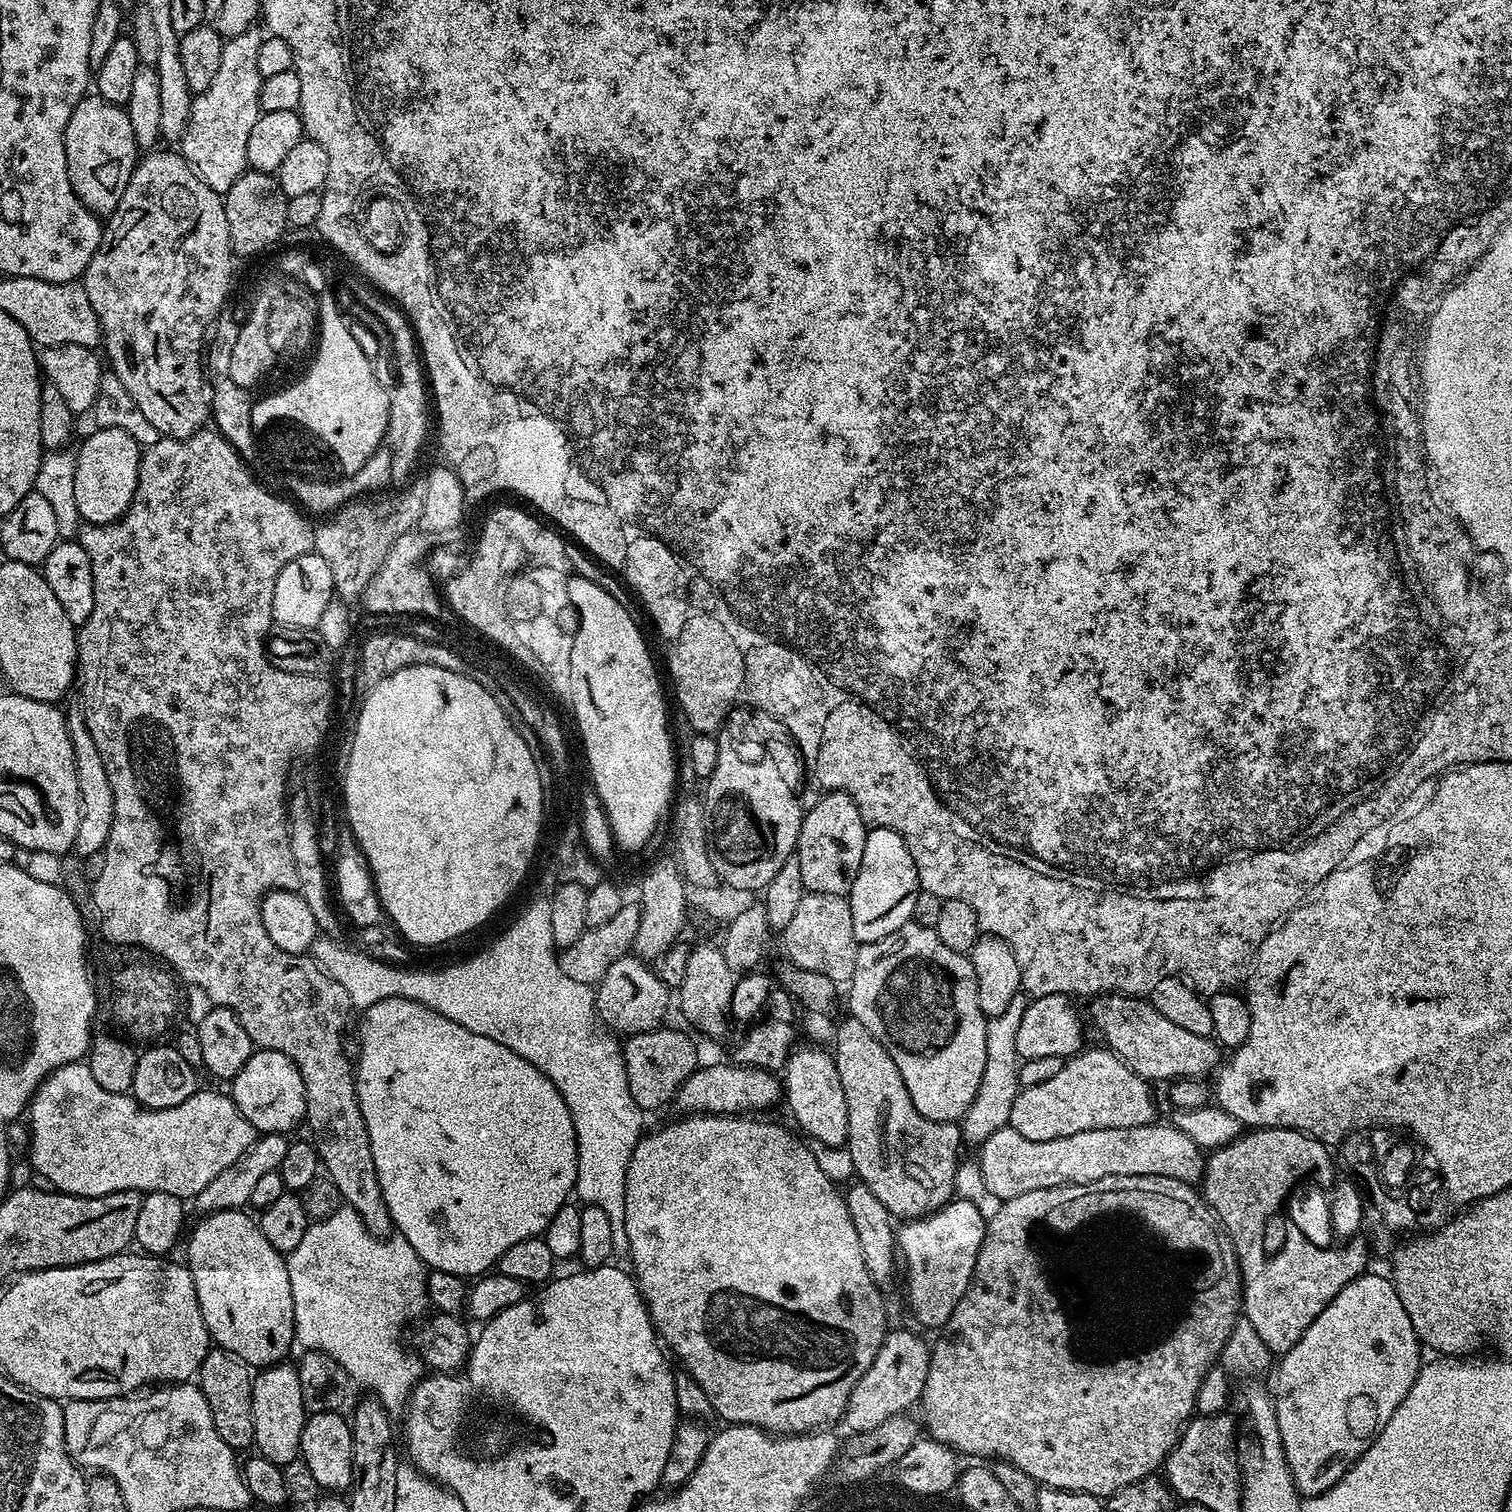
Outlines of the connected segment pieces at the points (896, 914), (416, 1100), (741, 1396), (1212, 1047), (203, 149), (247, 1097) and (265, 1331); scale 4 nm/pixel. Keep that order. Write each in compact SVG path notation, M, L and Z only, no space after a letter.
M872 828L866 838L866 850L862 850L862 866L854 878L854 886L847 894L850 914L854 914L854 938L857 945L878 942L886 934L894 934L898 926L913 919L915 896L921 892L920 879L914 858L904 845L903 838L889 828Z
M386 998L385 1001L375 1002L363 1009L362 1016L364 1021L360 1024L360 1061L357 1059L354 1064L356 1093L362 1118L366 1122L366 1134L370 1134L370 1154L374 1154L378 1186L390 1210L395 1231L403 1240L410 1242L410 1246L414 1246L418 1258L422 1258L429 1269L465 1278L479 1278L499 1265L502 1254L506 1254L510 1246L523 1240L535 1240L543 1234L548 1229L550 1218L558 1214L563 1204L569 1203L578 1174L578 1146L570 1110L558 1086L554 1086L554 1082L550 1082L550 1078L546 1078L546 1074L542 1074L538 1066L514 1054L514 1050L506 1050L502 1042L494 1042L494 1038L474 1034L466 1030L466 1026L450 1022L450 1018L426 1005L406 998Z
M684 1114L679 1118L681 1120L672 1120L669 1124L662 1125L657 1132L650 1133L651 1131L649 1131L647 1134L641 1135L640 1141L634 1146L634 1154L630 1158L630 1166L626 1174L626 1218L624 1221L626 1222L626 1238L628 1239L628 1256L630 1261L632 1260L633 1269L631 1268L631 1271L634 1273L636 1285L640 1287L640 1296L644 1300L645 1306L648 1307L648 1316L652 1319L652 1327L656 1329L659 1339L669 1349L672 1347L676 1351L677 1358L684 1363L681 1364L683 1371L692 1375L694 1382L698 1382L698 1386L702 1386L702 1390L706 1390L706 1398L710 1398L713 1413L717 1417L720 1415L724 1422L729 1425L749 1424L755 1428L762 1428L765 1432L781 1436L815 1432L825 1426L832 1426L835 1420L839 1421L843 1417L844 1407L850 1398L850 1390L854 1390L858 1378L862 1378L862 1374L866 1374L866 1370L870 1370L870 1362L874 1362L878 1350L884 1345L886 1335L884 1300L880 1297L883 1295L881 1289L876 1287L866 1270L866 1262L862 1258L862 1245L858 1242L858 1230L854 1230L854 1222L850 1222L850 1210L846 1210L846 1202L841 1189L822 1172L809 1145L791 1127L789 1127L790 1129L783 1128L780 1124L767 1124L766 1121L760 1120L764 1118L745 1118L743 1115Z
M1101 994L1091 1004L1092 1024L1105 1040L1101 1041L1108 1051L1115 1052L1121 1060L1125 1060L1143 1080L1171 1082L1186 1076L1204 1078L1207 1072L1215 1073L1221 1063L1222 1048L1215 1039L1182 1030L1182 1026L1170 1022L1170 1018L1162 1018L1162 1014L1158 1014L1147 999Z
M257 26L246 30L246 34L238 34L234 38L224 40L221 65L214 80L204 92L197 92L192 98L192 109L184 135L178 141L178 151L186 158L188 165L194 169L210 186L210 190L226 193L243 172L249 171L246 158L246 145L250 139L250 130L254 130L254 122L260 117L260 81L258 74L258 49L266 35L263 27Z
M265 1048L253 1051L252 1056L238 1070L238 1074L230 1081L230 1095L238 1106L240 1113L252 1123L257 1133L279 1132L291 1133L296 1123L305 1119L304 1111L308 1105L306 1086L302 1082L302 1074L286 1054L278 1054L278 1050Z
M244 1210L210 1212L192 1232L188 1240L186 1266L192 1271L194 1290L198 1294L198 1306L208 1327L211 1343L225 1348L242 1358L253 1369L271 1368L283 1361L294 1348L296 1323L294 1322L294 1294L290 1290L290 1274L287 1259L266 1242L259 1223L248 1217Z

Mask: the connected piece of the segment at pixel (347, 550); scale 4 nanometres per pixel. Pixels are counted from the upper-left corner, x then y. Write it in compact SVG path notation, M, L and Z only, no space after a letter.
M418 476L415 477L406 487L406 488L396 494L384 494L378 497L375 497L373 500L375 502L366 502L370 500L365 500L362 498L356 498L352 500L351 502L347 503L345 506L341 506L339 510L334 512L328 519L325 519L324 522L320 526L319 524L313 529L313 551L320 557L323 558L324 561L327 562L327 564L330 566L330 572L331 577L334 578L334 588L333 591L344 601L346 602L352 602L352 599L356 598L359 599L363 592L366 589L367 584L371 580L371 578L374 576L375 572L379 569L379 567L382 564L382 559L385 555L385 551L387 551L392 544L399 538L399 536L403 532L407 532L407 530L418 528L421 523L420 520L422 518L422 514L424 514L424 510L426 508L426 495L427 495L427 487L426 487L426 480L424 476Z

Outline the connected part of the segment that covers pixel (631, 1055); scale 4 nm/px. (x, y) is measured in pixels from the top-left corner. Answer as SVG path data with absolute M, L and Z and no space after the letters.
M661 1026L652 1032L634 1034L622 1044L630 1094L634 1102L638 1102L638 1106L648 1114L663 1104L671 1105L675 1101L677 1090L698 1067L695 1042L686 1033L668 1027Z

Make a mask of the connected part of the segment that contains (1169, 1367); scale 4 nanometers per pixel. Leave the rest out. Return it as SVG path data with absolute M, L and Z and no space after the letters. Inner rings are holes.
M1111 1176L1111 1177L1110 1177L1110 1178L1102 1178L1102 1179L1101 1179L1101 1180L1099 1180L1099 1181L1098 1181L1098 1182L1090 1182L1090 1183L1089 1183L1089 1184L1063 1184L1063 1186L1056 1186L1056 1187L1055 1187L1055 1188L1047 1188L1047 1189L1046 1189L1046 1190L1030 1190L1030 1194L1018 1194L1018 1198L1010 1198L1010 1199L1009 1199L1009 1200L1005 1200L1005 1201L1003 1201L1003 1203L1001 1203L1001 1205L1000 1205L1000 1209L999 1209L999 1210L998 1210L998 1214L994 1214L994 1218L993 1218L993 1219L992 1219L992 1220L990 1220L990 1221L987 1221L987 1224L986 1224L986 1227L985 1227L985 1230L984 1230L984 1237L983 1237L983 1238L982 1238L982 1246L981 1246L981 1247L980 1247L980 1249L979 1249L979 1250L978 1250L978 1258L977 1258L977 1259L976 1259L976 1265L975 1265L975 1266L974 1266L974 1274L973 1274L973 1275L972 1275L972 1281L971 1281L971 1282L970 1282L970 1286L969 1286L969 1287L968 1287L968 1289L967 1289L967 1290L966 1290L966 1294L965 1294L965 1295L964 1295L964 1297L963 1297L963 1298L962 1298L962 1299L961 1299L961 1300L960 1300L960 1301L959 1301L959 1302L958 1302L958 1306L954 1306L954 1314L950 1314L950 1318L949 1318L949 1319L948 1319L948 1320L947 1320L947 1322L945 1322L945 1324L944 1324L944 1326L943 1326L943 1329L942 1329L942 1331L941 1331L941 1332L940 1332L940 1333L939 1333L939 1336L940 1336L940 1335L941 1335L941 1336L940 1336L940 1341L938 1341L938 1342L937 1342L937 1344L934 1344L934 1347L933 1347L933 1348L932 1348L932 1349L931 1349L931 1354L932 1354L932 1357L931 1357L931 1358L930 1358L930 1366L929 1366L929 1367L928 1367L928 1373L927 1373L927 1374L926 1374L926 1386L925 1386L925 1387L924 1387L924 1389L923 1389L923 1390L922 1390L922 1394L921 1394L921 1395L920 1395L920 1399L919 1399L919 1401L918 1401L918 1408L921 1408L921 1410L922 1410L922 1411L924 1411L924 1420L923 1420L923 1419L922 1419L922 1424L923 1424L923 1427L924 1427L924 1428L925 1428L925 1429L926 1429L926 1432L927 1432L927 1435L928 1435L928 1436L929 1436L929 1437L931 1437L931 1439L934 1439L934 1440L937 1440L937 1441L938 1441L938 1442L942 1442L942 1443L943 1443L943 1444L945 1444L945 1446L946 1446L946 1447L947 1447L947 1448L951 1448L951 1449L952 1449L952 1451L953 1451L953 1452L955 1452L955 1453L957 1453L957 1454L963 1454L963 1452L965 1452L965 1454L966 1454L966 1455L968 1455L968 1456L976 1456L976 1457L972 1457L972 1458L984 1458L984 1457L980 1457L980 1456L992 1456L992 1457L991 1457L991 1458L999 1458L999 1459L1002 1459L1002 1460L1005 1460L1005 1461L1006 1461L1006 1462L1010 1462L1010 1463L1011 1463L1011 1464L1013 1464L1013 1465L1014 1465L1014 1466L1018 1466L1018 1470L1023 1470L1023 1471L1024 1471L1024 1473L1025 1473L1025 1474L1030 1474L1030 1478L1034 1478L1034 1479L1035 1479L1035 1480L1036 1480L1036 1482L1037 1482L1037 1485L1040 1485L1040 1486L1043 1486L1043 1487L1046 1487L1046 1488L1056 1488L1056 1489L1057 1489L1057 1490L1058 1490L1058 1491L1060 1491L1060 1492L1085 1492L1085 1493L1086 1493L1086 1494L1090 1494L1090 1495L1091 1495L1091 1496L1094 1496L1094 1497L1097 1497L1097 1498L1107 1498L1107 1497L1110 1497L1110 1496L1113 1496L1113 1495L1114 1495L1114 1494L1115 1494L1115 1493L1116 1493L1116 1492L1117 1492L1117 1491L1118 1491L1118 1490L1122 1490L1122 1489L1123 1489L1123 1488L1125 1488L1125 1487L1126 1487L1126 1486L1130 1486L1130 1485L1131 1485L1131 1484L1133 1484L1133 1483L1134 1483L1134 1482L1138 1482L1138 1481L1139 1481L1139 1480L1141 1480L1141 1479L1142 1479L1142 1478L1146 1478L1146 1477L1147 1477L1147 1476L1150 1476L1150 1475L1153 1475L1153 1473L1155 1473L1155 1472L1156 1472L1156 1471L1157 1471L1157 1469L1159 1469L1159 1468L1160 1468L1160 1467L1161 1467L1161 1465L1163 1465L1163 1463L1164 1463L1164 1461L1165 1461L1165 1460L1167 1460L1167 1458L1168 1458L1168 1455L1169 1455L1169 1454L1171 1454L1171 1452L1172 1452L1172 1447L1174 1447L1174 1446L1175 1446L1175 1445L1176 1445L1176 1443L1178 1443L1178 1441L1179 1441L1179 1440L1180 1440L1180 1434L1181 1434L1181 1432L1183 1432L1183 1431L1184 1431L1184 1427L1185 1427L1185 1426L1186 1426L1186 1425L1187 1425L1187 1424L1188 1424L1188 1421L1189 1421L1189 1420L1191 1420L1191 1419L1192 1419L1192 1417L1193 1417L1193 1415L1194 1415L1194 1413L1195 1413L1195 1412L1196 1412L1196 1395L1197 1395L1197 1394L1198 1394L1198 1386L1199 1386L1199 1385L1200 1385L1200 1383L1201 1383L1201 1382L1202 1382L1202 1378L1203 1378L1203 1377L1204 1377L1204 1376L1205 1376L1205 1374L1206 1374L1206 1373L1207 1373L1207 1372L1208 1372L1208 1371L1209 1371L1209 1370L1211 1370L1211 1368L1213 1368L1213 1367L1214 1367L1214 1365L1215 1365L1215 1364L1216 1364L1216 1363L1217 1363L1217 1361L1219 1361L1219 1360L1220 1360L1220 1359L1221 1359L1221 1352L1222 1352L1222 1350L1223 1350L1223 1348L1224 1348L1224 1344L1225 1344L1225 1343L1226 1343L1226 1342L1227 1342L1227 1339L1228 1339L1228 1338L1230 1338L1230 1334L1231 1334L1231 1330L1232 1330L1232 1327L1233 1327L1233 1326L1235 1326L1235 1322L1236 1322L1236 1320L1237 1320L1237 1317L1238 1317L1238 1316L1240 1316L1240 1315L1241 1315L1241 1312L1242 1312L1242 1285L1241 1285L1241 1282L1240 1282L1240 1263L1238 1263L1238 1262L1237 1262L1237 1260L1236 1260L1236 1250L1235 1250L1235 1248L1233 1248L1233 1246L1232 1246L1232 1242L1231 1242L1231 1239L1229 1239L1229 1237L1228 1237L1228 1236L1227 1236L1227 1235L1226 1235L1226 1233L1225 1233L1225 1231L1224 1231L1224 1229L1223 1229L1223 1227L1221 1227L1221 1225L1220 1225L1220 1224L1219 1224L1219 1223L1218 1223L1218 1221L1217 1221L1217 1219L1216 1219L1216 1217L1215 1217L1215 1215L1214 1215L1214 1213L1213 1213L1213 1211L1212 1211L1212 1209L1211 1209L1211 1208L1209 1208L1209 1207L1208 1207L1208 1205L1207 1205L1207 1204L1205 1204L1205 1203L1204 1203L1204 1197L1203 1197L1203 1195L1201 1195L1201 1193L1200 1193L1200 1192L1199 1192L1199 1191L1197 1191L1197 1189L1196 1189L1196 1188L1195 1188L1195 1187L1193 1187L1193 1185L1191 1185L1191 1184L1183 1184L1183 1183L1182 1183L1182 1182L1181 1182L1181 1180L1175 1180L1175 1179L1174 1179L1174 1178L1162 1178L1162 1177L1161 1177L1161 1176ZM1143 1312L1145 1312L1145 1316L1144 1316L1144 1328L1145 1328L1145 1330L1146 1330L1146 1331L1148 1331L1148 1332L1152 1332L1152 1331L1154 1331L1154 1330L1155 1330L1155 1328L1164 1328L1164 1327L1166 1327L1166 1326L1167 1326L1167 1324L1172 1324L1172 1323L1174 1323L1174 1322L1175 1322L1175 1320L1176 1320L1176 1316L1184 1316L1184 1315L1185 1315L1185 1316L1184 1316L1184 1317L1182 1317L1182 1318L1181 1318L1181 1320L1180 1320L1180 1325L1178 1325L1178 1326L1177 1326L1177 1328L1176 1328L1176 1329L1174 1329L1174 1330L1173 1330L1173 1332L1172 1332L1172 1333L1170 1333L1170 1334L1169 1334L1169 1336L1168 1336L1168 1337L1166 1337L1166 1338L1165 1338L1165 1340L1164 1340L1164 1341L1162 1341L1162 1342L1161 1342L1161 1344L1155 1344L1155 1342L1154 1342L1154 1341L1152 1341L1152 1340L1147 1340L1147 1338L1146 1338L1146 1337L1144 1337L1144 1336L1140 1336L1140 1335L1142 1335L1142 1334L1143 1334L1143 1332L1144 1332L1144 1328L1143 1328L1143 1326L1142 1326L1142 1325L1140 1325L1140 1324L1139 1324L1139 1322L1138 1322L1138 1321L1136 1321L1136 1320L1124 1320L1124 1321L1122 1321L1122 1322L1121 1322L1121 1324L1120 1324L1120 1319L1122 1319L1122 1318L1123 1318L1123 1316L1140 1316L1140 1315L1142 1315L1142 1314L1143 1314ZM1119 1340L1120 1340L1120 1352L1121 1352L1121 1354L1122 1354L1122 1355L1124 1355L1124 1357L1122 1357L1122 1358L1121 1358L1121 1360L1108 1360L1108 1361L1106 1361L1106 1362L1105 1362L1105 1364L1099 1364L1099 1362L1098 1362L1098 1361L1096 1361L1096 1360L1083 1360L1083 1358L1082 1358L1082 1357L1080 1357L1080 1356L1079 1356L1079 1354L1078 1354L1078 1353L1076 1353L1076 1352L1075 1352L1075 1350L1074 1350L1074 1349L1072 1349L1072 1348L1085 1348L1085 1350L1086 1350L1086 1351L1088 1351L1088 1352L1104 1352L1104 1351L1106 1351L1106 1350L1107 1350L1107 1348L1108 1348L1108 1347L1110 1347L1110 1346L1111 1346L1111 1344L1116 1344L1116 1343L1118 1343L1118 1342L1119 1342Z

